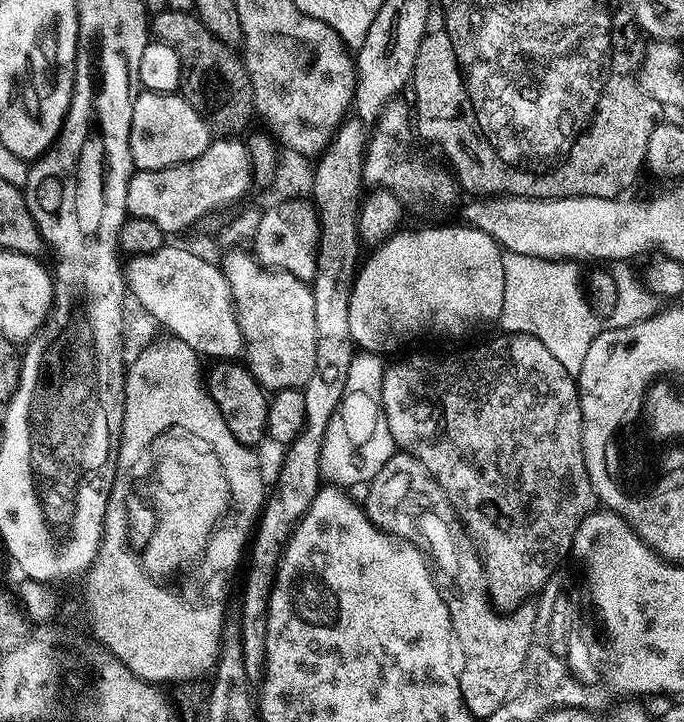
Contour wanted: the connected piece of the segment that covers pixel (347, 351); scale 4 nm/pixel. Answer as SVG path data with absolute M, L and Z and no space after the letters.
M350 249L343 257L345 260L334 260L338 258L317 259L314 278L310 282L314 294L314 324L317 327L318 339L314 346L314 374L303 386L304 401L306 402L306 418L304 425L298 435L292 439L291 444L283 449L284 461L276 472L276 485L271 485L267 493L262 511L258 516L258 525L254 530L254 537L250 544L252 557L247 557L248 577L244 580L244 596L239 597L241 604L241 636L243 665L246 666L246 674L252 682L263 681L264 667L266 666L266 622L268 621L268 603L272 593L273 582L276 581L276 567L280 556L284 553L284 547L288 545L288 539L296 524L310 510L310 502L318 494L322 486L320 474L320 459L322 458L322 442L326 438L326 426L330 426L330 418L334 418L334 410L338 410L338 402L342 402L342 390L346 390L346 374L350 374L350 362L357 354L357 347L352 342L350 334L350 294L356 281L357 271L362 263L361 249Z

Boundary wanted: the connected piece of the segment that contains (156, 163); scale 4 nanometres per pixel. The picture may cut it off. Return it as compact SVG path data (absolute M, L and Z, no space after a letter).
M140 90L135 93L132 102L132 117L130 118L130 154L132 166L136 170L166 170L170 166L178 166L190 162L202 154L214 139L208 123L201 118L198 110L184 100L183 95L176 92L156 93Z

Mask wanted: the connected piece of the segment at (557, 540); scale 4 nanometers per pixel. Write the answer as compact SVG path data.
M524 333L499 334L493 340L488 340L485 344L480 344L477 348L472 348L469 352L464 352L461 356L448 356L445 360L400 360L397 364L389 363L384 370L384 381L382 382L382 406L386 410L386 422L390 426L390 434L394 438L397 449L401 452L409 452L414 458L418 458L418 462L422 462L422 466L433 470L440 481L452 495L452 500L456 502L456 506L462 514L462 522L464 523L465 533L470 537L471 543L478 549L478 555L484 561L484 577L488 579L488 598L492 602L493 608L497 610L515 610L529 599L528 596L532 593L543 589L544 584L551 578L558 567L565 563L565 560L570 556L572 545L569 543L572 540L572 529L575 529L578 523L584 521L587 516L597 507L596 491L590 482L590 474L586 474L586 462L582 458L582 406L580 405L580 390L576 387L574 377L567 372L566 367L550 354L546 346L542 344L536 337Z

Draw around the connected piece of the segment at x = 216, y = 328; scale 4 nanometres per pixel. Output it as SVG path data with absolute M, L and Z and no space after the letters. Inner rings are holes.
M165 246L147 258L131 259L126 266L126 288L146 306L146 310L157 319L159 327L167 335L182 338L201 357L216 356L217 361L228 362L245 351L246 343L240 328L240 319L236 316L236 303L232 300L232 291L224 277L224 269L219 263L211 264L203 260L196 252L188 248Z

